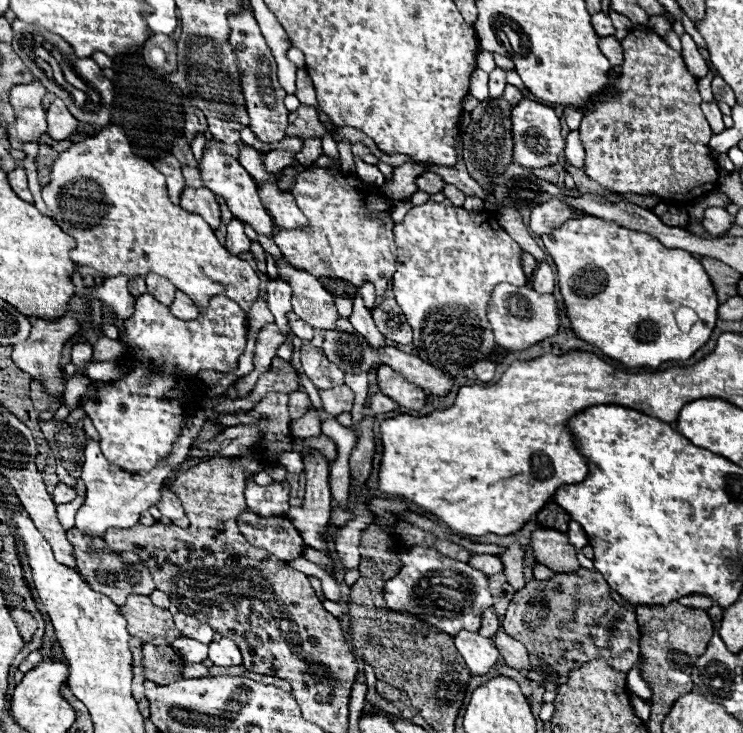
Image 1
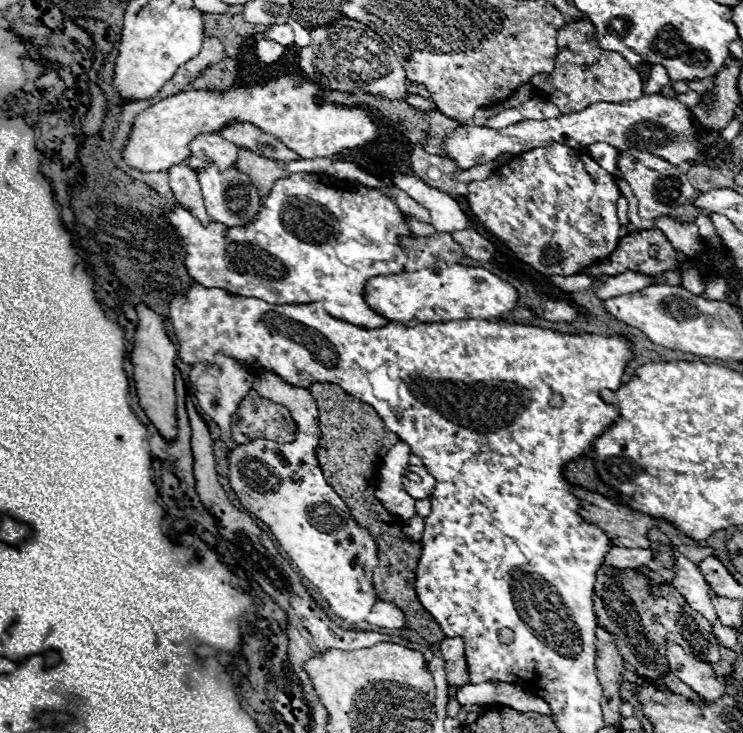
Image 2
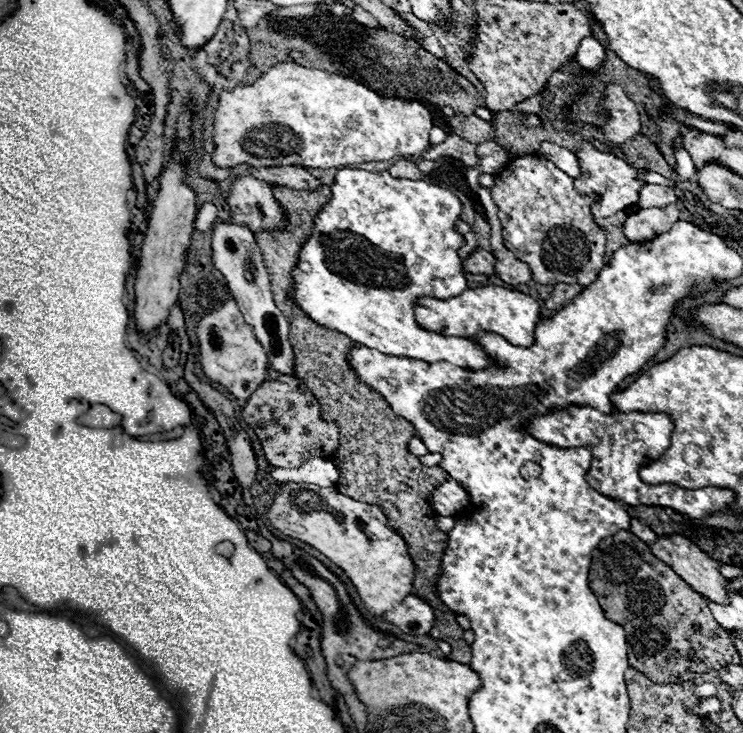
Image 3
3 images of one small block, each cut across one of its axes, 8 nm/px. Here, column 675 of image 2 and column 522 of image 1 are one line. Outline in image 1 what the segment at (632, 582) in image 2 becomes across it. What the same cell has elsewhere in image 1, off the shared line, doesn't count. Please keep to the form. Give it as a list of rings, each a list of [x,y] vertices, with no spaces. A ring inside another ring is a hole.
[[[578,568],[576,572],[558,572],[554,578],[546,580],[530,580],[522,590],[518,590],[508,606],[508,612],[502,620],[504,630],[520,640],[530,654],[530,670],[528,678],[540,684],[566,684],[570,672],[580,668],[590,660],[606,660],[614,670],[628,672],[640,658],[640,626],[636,622],[636,612],[628,606],[614,602],[612,590],[602,580],[600,572],[590,572],[586,568]]]

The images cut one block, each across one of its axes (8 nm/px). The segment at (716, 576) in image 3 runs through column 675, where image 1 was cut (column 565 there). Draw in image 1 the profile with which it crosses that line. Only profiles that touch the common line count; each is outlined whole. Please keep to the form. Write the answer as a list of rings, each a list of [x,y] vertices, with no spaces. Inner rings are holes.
[[[536,528],[530,540],[534,558],[554,572],[574,572],[580,568],[576,560],[576,548],[568,542],[566,534],[552,528]]]

